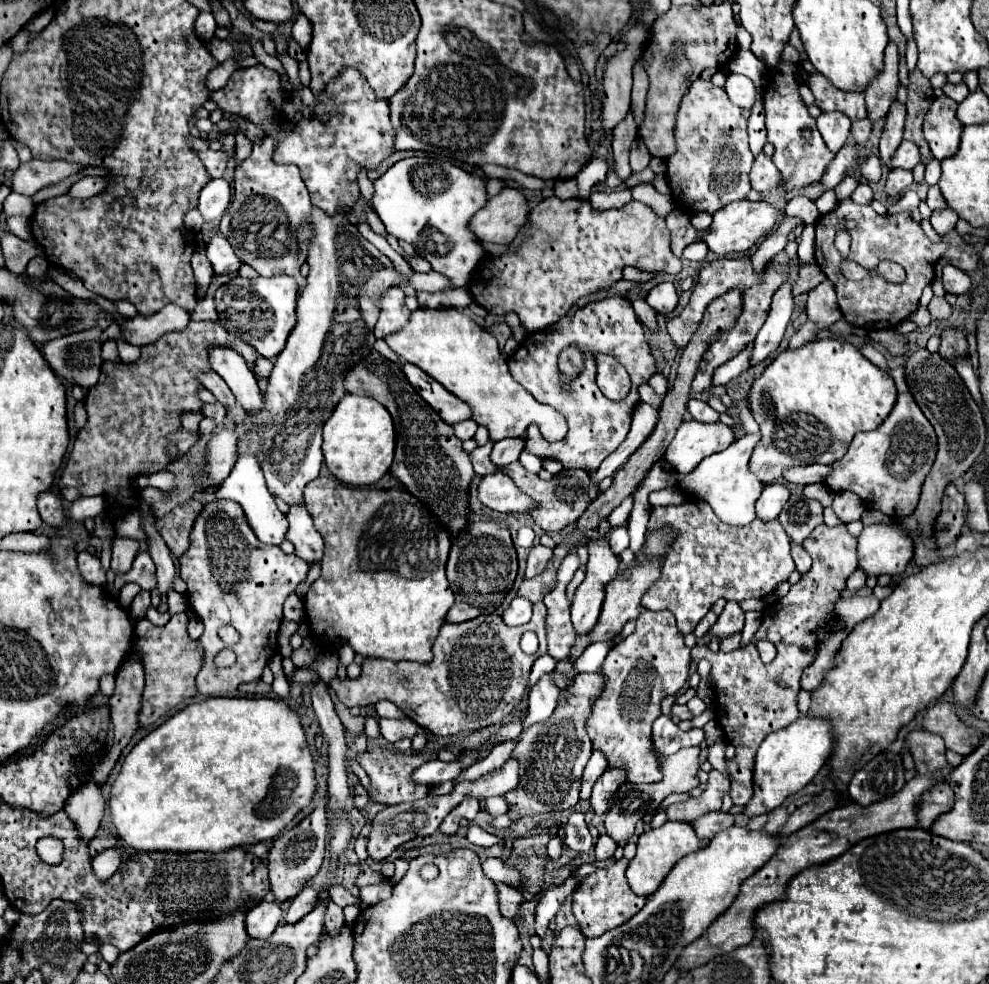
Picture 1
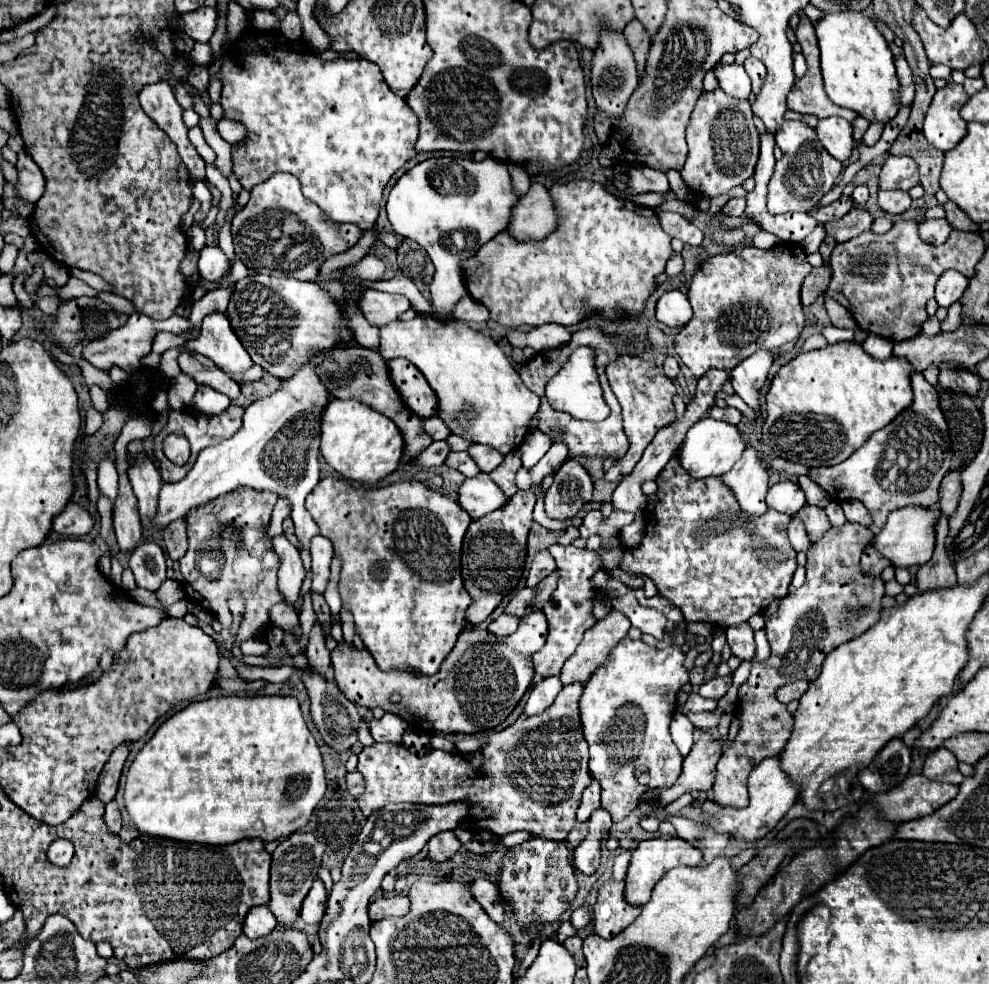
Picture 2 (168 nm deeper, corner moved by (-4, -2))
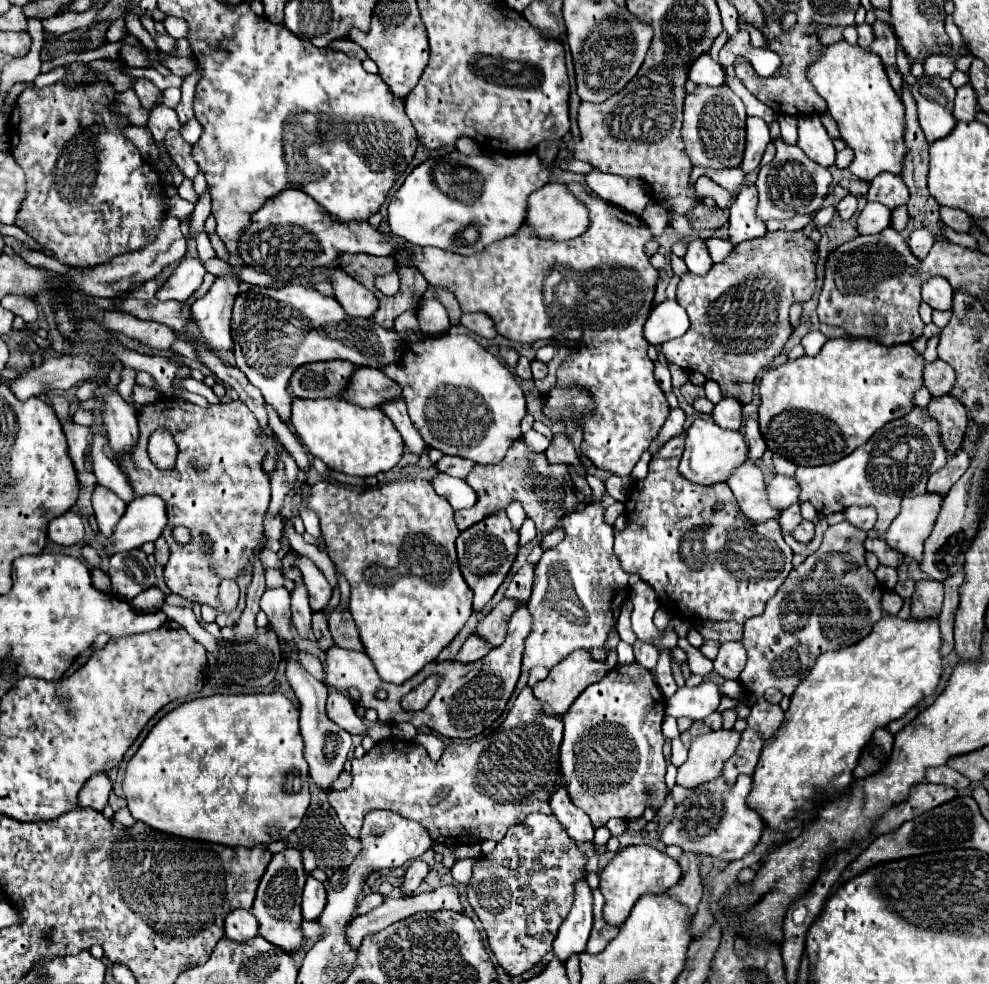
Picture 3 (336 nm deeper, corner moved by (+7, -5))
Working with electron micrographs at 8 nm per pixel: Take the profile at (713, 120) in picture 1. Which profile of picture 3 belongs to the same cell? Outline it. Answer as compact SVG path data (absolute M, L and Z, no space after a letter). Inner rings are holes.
M698 84L684 102L684 126L682 138L686 142L686 152L694 166L704 168L736 168L744 154L746 142L746 110L742 100L726 86L720 88Z

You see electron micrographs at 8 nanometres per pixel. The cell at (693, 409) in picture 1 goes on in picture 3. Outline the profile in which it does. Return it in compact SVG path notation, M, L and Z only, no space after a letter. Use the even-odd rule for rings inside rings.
M722 398L716 404L712 418L722 428L740 430L742 428L742 404L736 398Z

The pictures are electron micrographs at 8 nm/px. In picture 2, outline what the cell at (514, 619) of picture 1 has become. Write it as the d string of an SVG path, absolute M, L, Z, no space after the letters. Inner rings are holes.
M501 613L495 621L491 621L489 623L489 631L491 633L495 633L495 635L511 635L511 633L515 633L515 629L517 629L517 625L519 625L519 617L509 617L507 613Z

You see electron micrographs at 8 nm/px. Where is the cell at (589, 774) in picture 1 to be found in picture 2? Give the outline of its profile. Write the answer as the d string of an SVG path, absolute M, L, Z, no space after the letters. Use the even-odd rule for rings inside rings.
M591 781L591 785L583 791L579 809L577 809L577 821L587 821L593 813L593 809L597 809L601 805L601 785L599 781Z

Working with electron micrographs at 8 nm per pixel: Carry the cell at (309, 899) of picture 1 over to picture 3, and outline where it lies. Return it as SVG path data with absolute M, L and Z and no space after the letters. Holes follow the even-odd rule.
M308 876L306 886L304 886L304 894L302 894L302 916L304 916L304 920L318 920L320 912L324 910L324 904L326 904L324 884L318 882L316 878Z

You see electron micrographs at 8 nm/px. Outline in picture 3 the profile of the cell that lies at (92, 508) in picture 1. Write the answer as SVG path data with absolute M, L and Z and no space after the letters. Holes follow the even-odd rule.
M100 434L92 436L92 464L94 464L96 480L98 480L98 484L110 488L124 502L130 502L134 498L134 490L132 490L126 474L120 470L120 466L104 454L106 442L108 440Z

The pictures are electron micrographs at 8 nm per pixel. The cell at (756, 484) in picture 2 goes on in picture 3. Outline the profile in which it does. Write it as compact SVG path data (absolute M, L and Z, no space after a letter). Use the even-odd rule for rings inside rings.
M746 460L740 468L736 468L736 472L728 478L726 484L734 492L744 516L750 518L752 522L760 524L780 516L778 508L772 508L768 504L764 474L758 464L752 464Z

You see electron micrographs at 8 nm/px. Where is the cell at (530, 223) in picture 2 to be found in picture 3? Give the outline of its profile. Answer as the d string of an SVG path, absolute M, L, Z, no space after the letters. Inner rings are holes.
M546 184L544 188L540 188L538 192L534 192L530 196L526 224L532 226L540 238L572 240L576 236L582 236L588 230L590 216L588 216L588 208L584 208L584 204L580 204L580 200L576 200L576 196L572 192L568 192L568 186Z

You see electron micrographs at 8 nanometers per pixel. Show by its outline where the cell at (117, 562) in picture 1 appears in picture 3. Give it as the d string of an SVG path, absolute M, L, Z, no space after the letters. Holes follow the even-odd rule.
M96 486L92 492L92 506L96 512L100 532L104 536L110 536L116 522L124 516L126 504L116 494L112 494L112 490L108 490L104 486Z

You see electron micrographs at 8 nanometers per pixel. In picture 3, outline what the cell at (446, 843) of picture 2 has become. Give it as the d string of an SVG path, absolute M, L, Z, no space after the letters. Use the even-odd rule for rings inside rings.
M414 860L414 862L408 866L408 870L406 870L404 884L400 886L400 894L402 894L402 896L412 896L414 890L420 886L420 882L426 878L426 874L428 874L426 862Z

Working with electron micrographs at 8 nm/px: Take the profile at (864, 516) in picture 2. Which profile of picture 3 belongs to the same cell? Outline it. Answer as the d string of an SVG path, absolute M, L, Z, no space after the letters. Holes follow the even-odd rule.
M850 506L850 508L846 508L844 516L852 526L862 528L864 532L872 530L874 524L876 524L876 510L868 508L868 506L862 506L862 508L860 506Z

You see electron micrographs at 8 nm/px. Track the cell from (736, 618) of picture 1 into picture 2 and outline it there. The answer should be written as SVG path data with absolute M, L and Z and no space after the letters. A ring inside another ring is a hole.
M747 621L727 627L727 643L731 647L731 653L737 655L743 661L747 661L747 659L751 659L755 655L753 629L751 629L751 625Z

